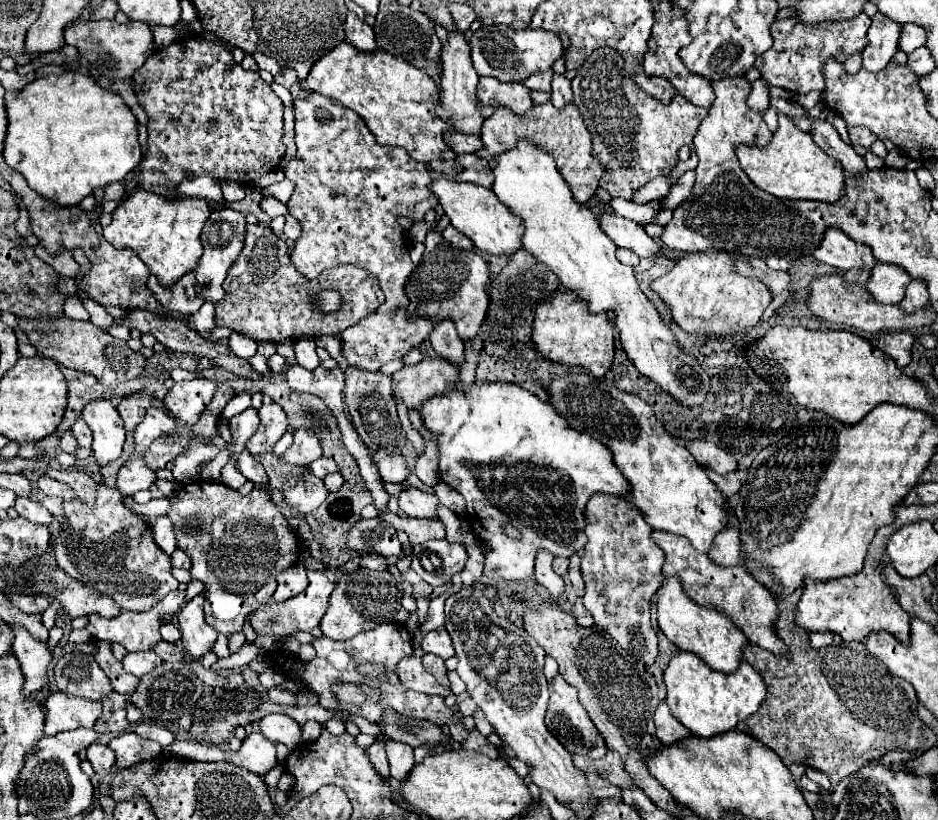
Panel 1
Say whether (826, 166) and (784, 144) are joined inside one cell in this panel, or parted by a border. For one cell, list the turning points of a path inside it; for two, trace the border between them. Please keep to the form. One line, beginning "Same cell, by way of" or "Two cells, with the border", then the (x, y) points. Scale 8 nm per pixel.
Same cell, by way of (805, 163)

